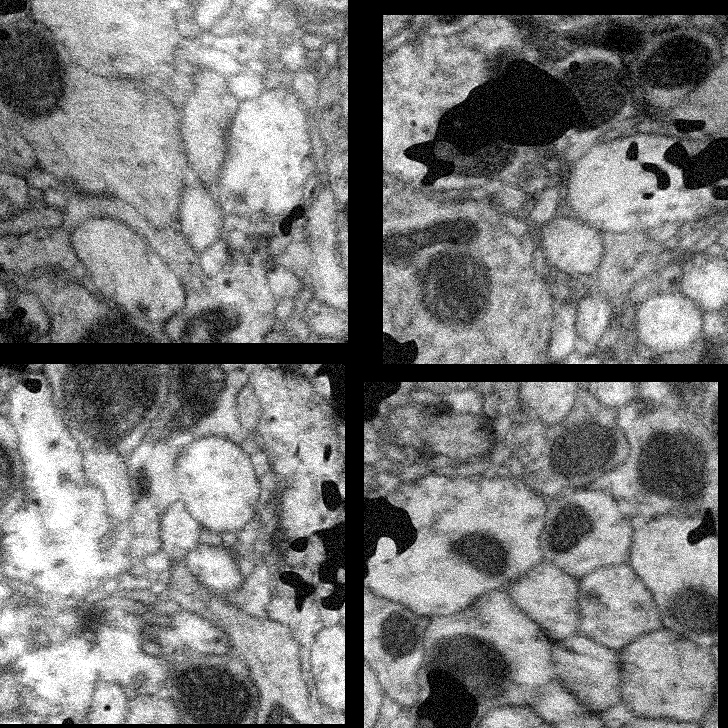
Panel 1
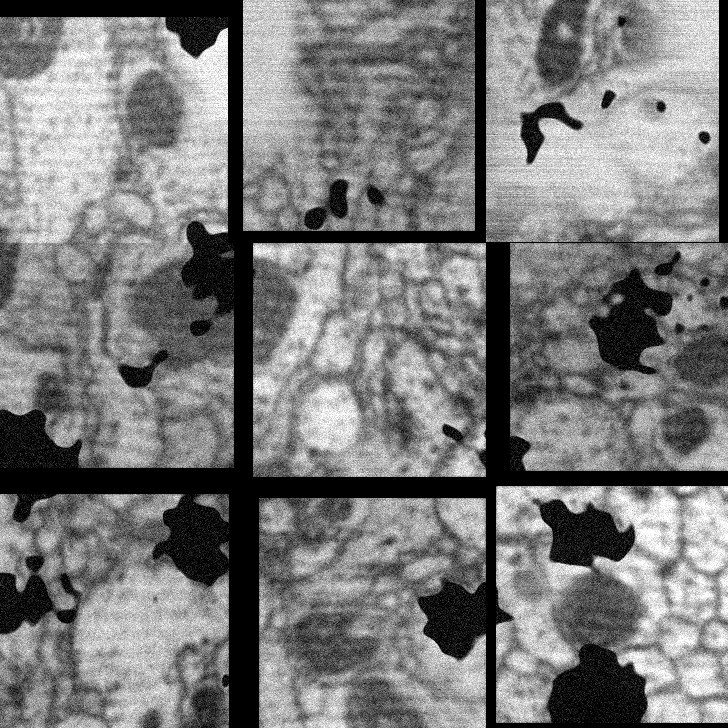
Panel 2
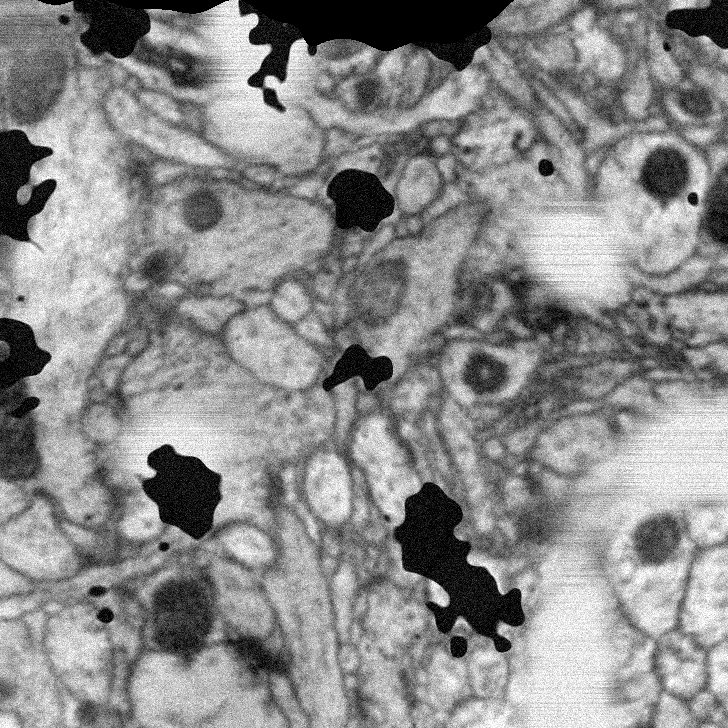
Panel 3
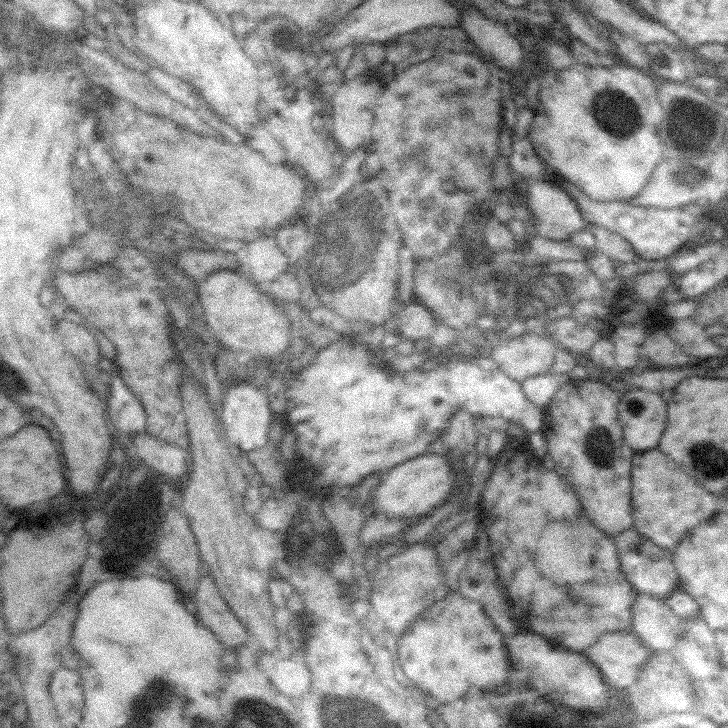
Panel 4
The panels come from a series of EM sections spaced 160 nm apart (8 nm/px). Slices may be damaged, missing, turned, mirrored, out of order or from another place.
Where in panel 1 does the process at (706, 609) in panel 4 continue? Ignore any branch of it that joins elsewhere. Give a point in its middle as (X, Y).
(668, 678)

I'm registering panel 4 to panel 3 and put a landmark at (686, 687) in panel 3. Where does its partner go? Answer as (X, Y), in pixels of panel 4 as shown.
(663, 589)

